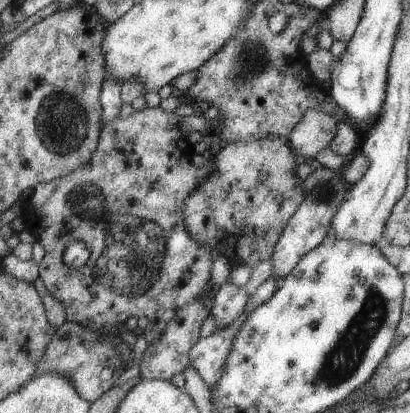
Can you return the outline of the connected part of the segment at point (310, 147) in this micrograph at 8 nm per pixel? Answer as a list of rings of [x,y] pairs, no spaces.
[[[319,109],[307,111],[286,138],[287,143],[299,160],[316,158],[335,139],[338,131],[336,123],[334,117]]]

